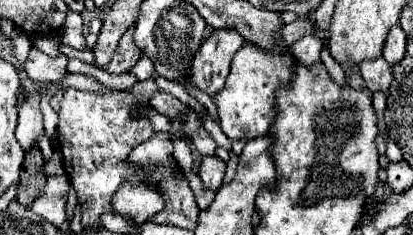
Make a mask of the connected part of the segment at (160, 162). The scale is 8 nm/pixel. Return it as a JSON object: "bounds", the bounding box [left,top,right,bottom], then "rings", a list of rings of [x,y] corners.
{"bounds":[129,132,177,166],"rings":[[[157,132],[151,140],[139,144],[137,148],[133,148],[129,162],[131,164],[155,164],[155,166],[177,166],[177,162],[173,160],[173,142],[169,140],[167,134]]]}

